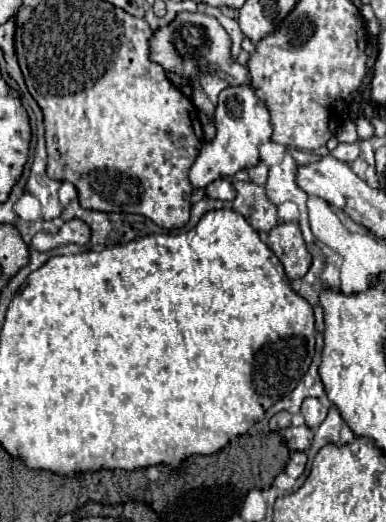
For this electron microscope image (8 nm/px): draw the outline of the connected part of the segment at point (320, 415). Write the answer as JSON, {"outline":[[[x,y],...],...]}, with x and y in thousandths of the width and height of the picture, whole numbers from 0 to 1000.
{"outline":[[[798,762],[782,774],[782,793],[793,801],[793,816],[808,824],[824,824],[824,816],[839,808],[850,782],[824,762]]]}

